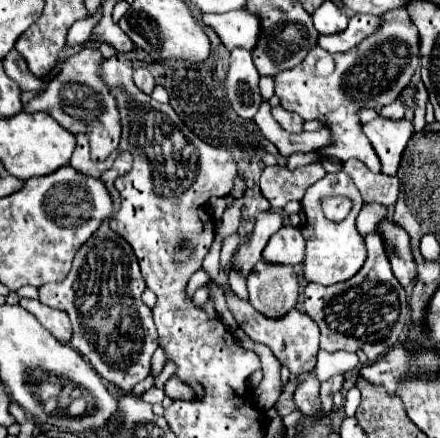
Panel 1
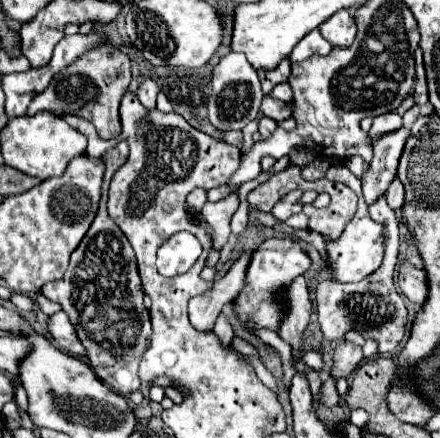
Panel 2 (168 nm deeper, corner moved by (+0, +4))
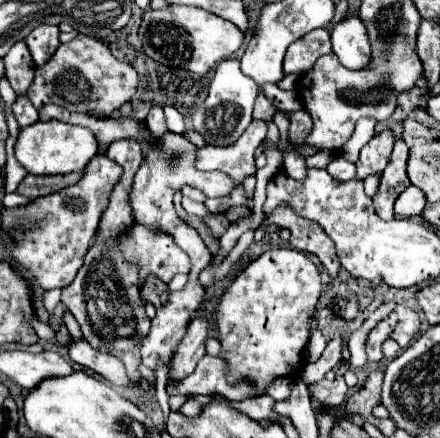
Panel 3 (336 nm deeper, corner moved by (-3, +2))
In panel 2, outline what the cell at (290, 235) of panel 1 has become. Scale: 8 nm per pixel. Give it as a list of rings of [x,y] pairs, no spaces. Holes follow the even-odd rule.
[[[281,235],[281,237],[271,237],[267,241],[263,241],[257,251],[253,253],[253,259],[251,259],[251,265],[249,265],[249,273],[247,273],[247,285],[245,289],[239,293],[239,297],[235,299],[235,311],[239,313],[241,317],[241,325],[247,327],[247,329],[255,329],[255,325],[259,327],[267,327],[267,329],[277,329],[281,317],[283,317],[283,311],[285,307],[281,305],[279,301],[279,289],[283,289],[285,285],[289,285],[297,275],[303,275],[307,269],[309,269],[311,261],[307,257],[307,253],[301,249],[299,241],[293,239],[291,235]]]

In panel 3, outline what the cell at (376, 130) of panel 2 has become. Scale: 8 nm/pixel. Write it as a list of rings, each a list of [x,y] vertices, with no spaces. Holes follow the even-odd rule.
[[[384,129],[380,135],[372,137],[360,151],[360,159],[356,163],[358,167],[358,179],[364,181],[370,175],[378,175],[384,171],[390,153],[394,147],[394,135],[390,129]]]

